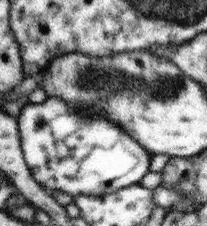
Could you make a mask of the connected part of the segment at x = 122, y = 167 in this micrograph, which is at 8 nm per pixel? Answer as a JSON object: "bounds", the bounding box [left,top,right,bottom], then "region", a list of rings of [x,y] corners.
{"bounds":[16,97,153,197],"region":[[[48,97],[40,104],[26,104],[16,113],[16,119],[26,166],[44,190],[66,193],[72,197],[102,196],[135,185],[150,172],[153,154],[136,138],[132,138],[122,125],[100,115],[79,111],[60,97]]]}

